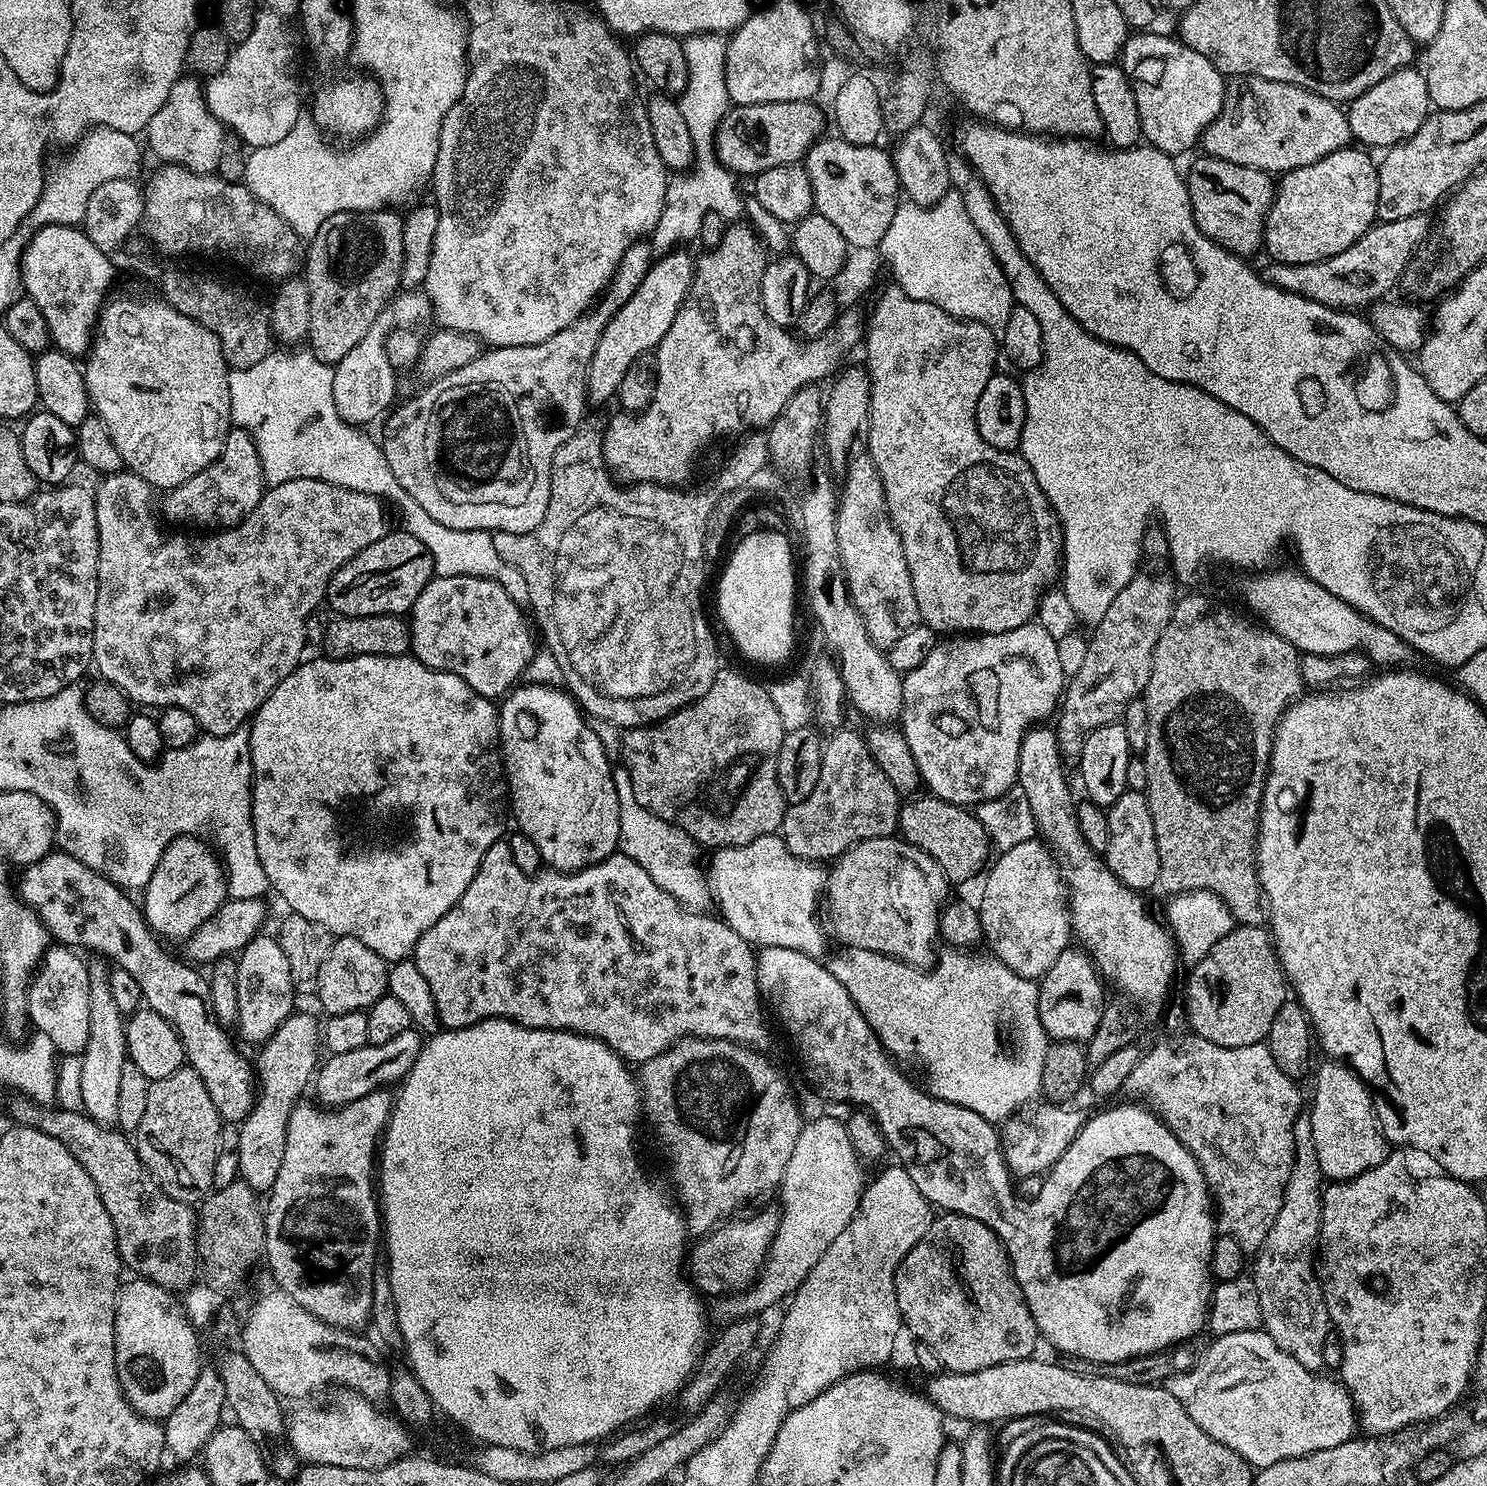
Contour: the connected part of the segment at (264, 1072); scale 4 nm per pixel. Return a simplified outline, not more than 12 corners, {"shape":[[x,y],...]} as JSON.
{"shape":[[293,1011],[254,1060],[239,1179],[267,1194],[286,1126],[318,1068],[322,1028]]}

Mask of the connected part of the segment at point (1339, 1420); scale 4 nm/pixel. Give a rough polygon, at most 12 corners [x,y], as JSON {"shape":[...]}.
{"shape":[[1268,1332],[1166,1387],[1253,1469],[1357,1435],[1343,1383]]}

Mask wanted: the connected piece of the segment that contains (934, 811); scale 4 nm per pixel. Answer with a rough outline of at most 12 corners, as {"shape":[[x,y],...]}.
{"shape":[[901,803],[899,835],[949,881],[970,879],[990,841],[967,807]]}

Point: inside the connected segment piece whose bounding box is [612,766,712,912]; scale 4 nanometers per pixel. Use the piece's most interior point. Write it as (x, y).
(666, 853)

